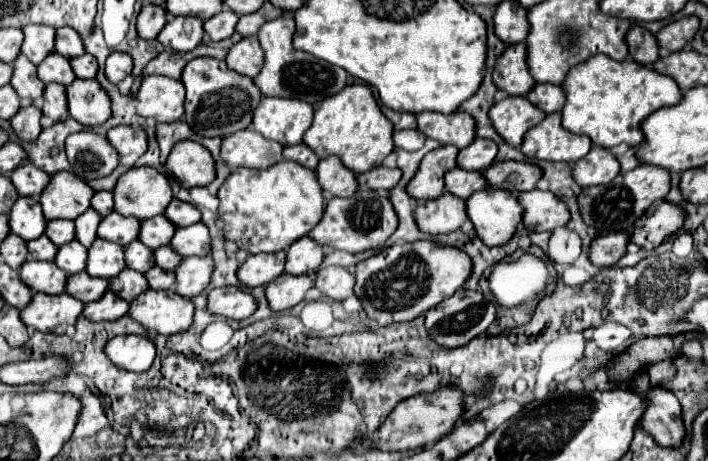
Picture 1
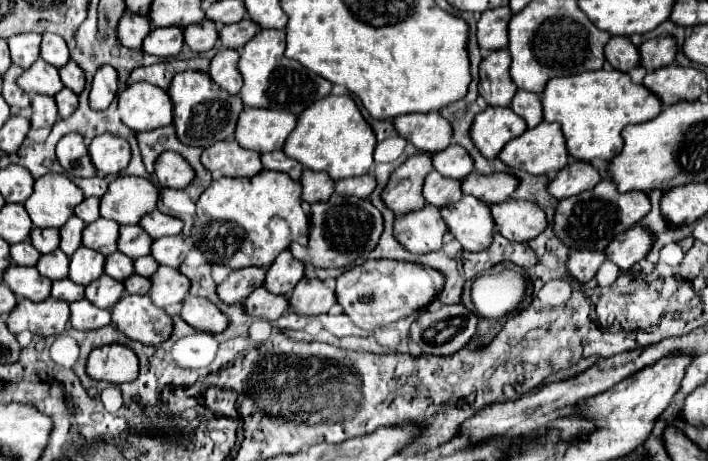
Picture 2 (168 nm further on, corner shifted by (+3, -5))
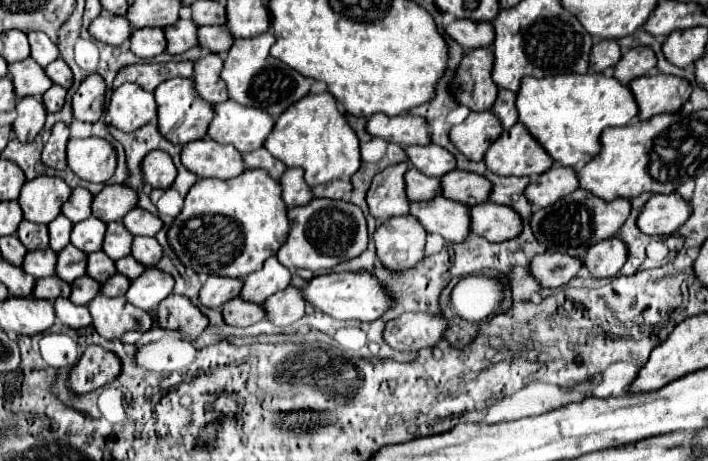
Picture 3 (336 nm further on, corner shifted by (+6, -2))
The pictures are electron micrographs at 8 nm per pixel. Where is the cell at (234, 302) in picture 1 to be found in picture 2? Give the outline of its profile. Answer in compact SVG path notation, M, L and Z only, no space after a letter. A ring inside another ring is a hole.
M187 295L181 307L181 319L197 331L223 333L227 329L227 317L207 299Z

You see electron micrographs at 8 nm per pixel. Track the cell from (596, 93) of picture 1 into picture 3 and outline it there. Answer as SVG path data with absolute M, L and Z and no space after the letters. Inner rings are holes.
M602 72L590 74L560 74L550 78L522 78L522 90L518 92L518 116L520 122L530 128L532 134L538 136L538 142L550 152L550 156L562 166L582 168L586 162L594 158L602 150L600 136L608 126L626 126L632 118L638 116L638 104L634 102L634 94L628 86L620 84L614 76Z

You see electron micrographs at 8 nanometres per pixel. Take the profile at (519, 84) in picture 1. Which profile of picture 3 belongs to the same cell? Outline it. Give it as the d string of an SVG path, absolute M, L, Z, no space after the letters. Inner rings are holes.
M476 48L472 54L466 54L456 78L450 84L458 104L468 106L474 112L490 110L494 106L498 86L492 80L494 52L490 48Z

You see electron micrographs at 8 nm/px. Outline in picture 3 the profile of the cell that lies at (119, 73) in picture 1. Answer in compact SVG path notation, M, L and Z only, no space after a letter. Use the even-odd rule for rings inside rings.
M90 74L72 96L74 118L82 122L96 122L104 114L104 98L106 98L106 82L100 74Z

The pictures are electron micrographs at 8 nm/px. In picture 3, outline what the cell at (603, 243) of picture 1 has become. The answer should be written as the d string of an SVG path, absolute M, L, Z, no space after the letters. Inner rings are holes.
M560 252L540 254L530 264L532 276L540 282L542 288L550 288L550 290L568 284L580 272L580 268L582 268L580 258L570 254L560 254Z

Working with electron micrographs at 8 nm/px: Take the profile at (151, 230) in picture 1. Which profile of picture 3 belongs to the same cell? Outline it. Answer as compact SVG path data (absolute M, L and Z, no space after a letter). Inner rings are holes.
M110 222L108 230L106 230L102 250L110 258L120 260L120 258L124 258L124 256L128 256L132 252L132 240L134 240L134 236L126 230L126 226L122 222Z

